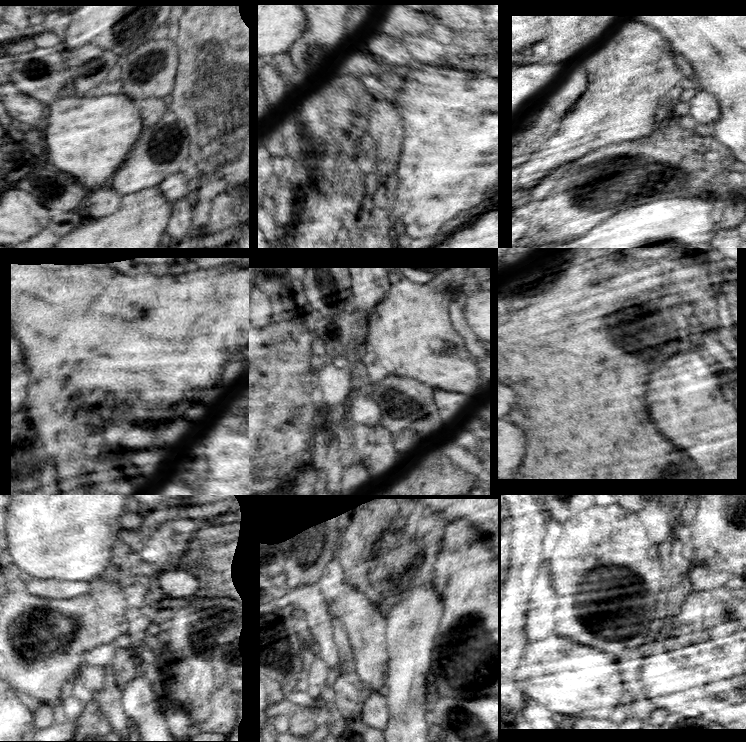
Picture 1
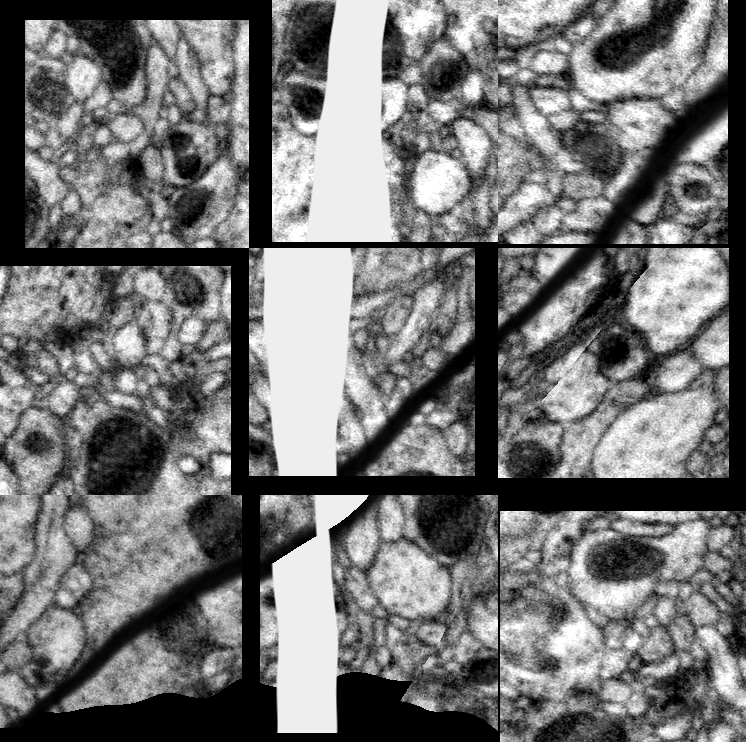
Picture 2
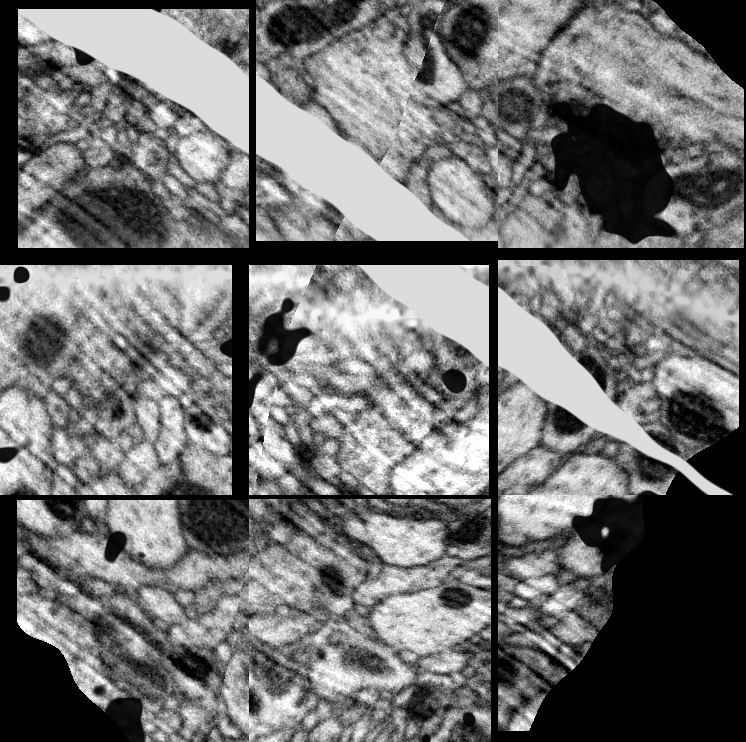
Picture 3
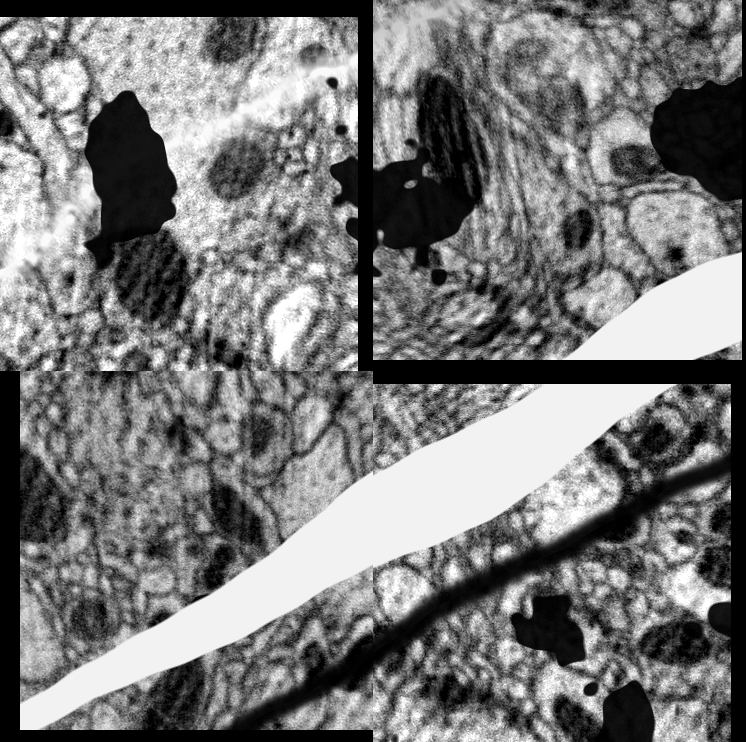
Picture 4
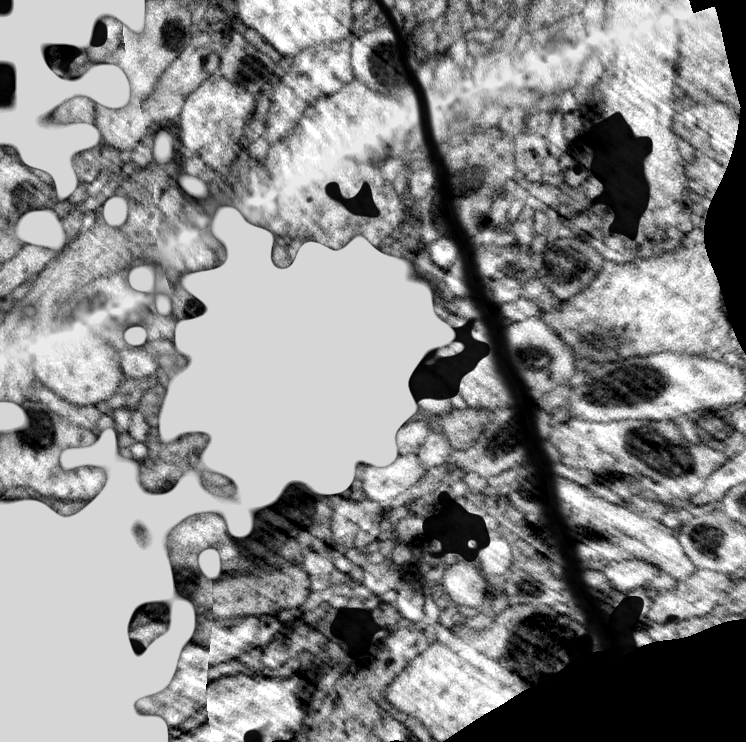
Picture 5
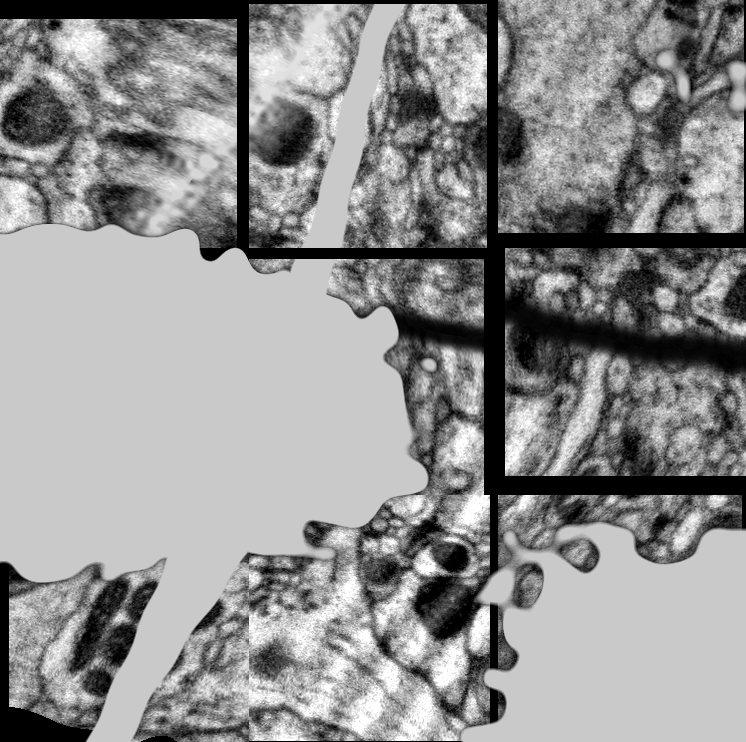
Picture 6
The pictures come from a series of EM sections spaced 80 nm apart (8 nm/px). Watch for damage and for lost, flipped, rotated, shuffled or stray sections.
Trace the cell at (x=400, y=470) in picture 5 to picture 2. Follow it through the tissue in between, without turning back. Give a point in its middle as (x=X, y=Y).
(x=127, y=346)

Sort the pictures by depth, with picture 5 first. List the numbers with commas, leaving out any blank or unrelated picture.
5, 3, 4, 2, 1, 6

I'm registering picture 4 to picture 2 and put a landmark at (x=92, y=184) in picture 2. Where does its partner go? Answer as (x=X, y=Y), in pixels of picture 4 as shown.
(x=122, y=529)

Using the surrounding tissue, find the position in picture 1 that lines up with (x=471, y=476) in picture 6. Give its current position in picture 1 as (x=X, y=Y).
(x=427, y=354)

